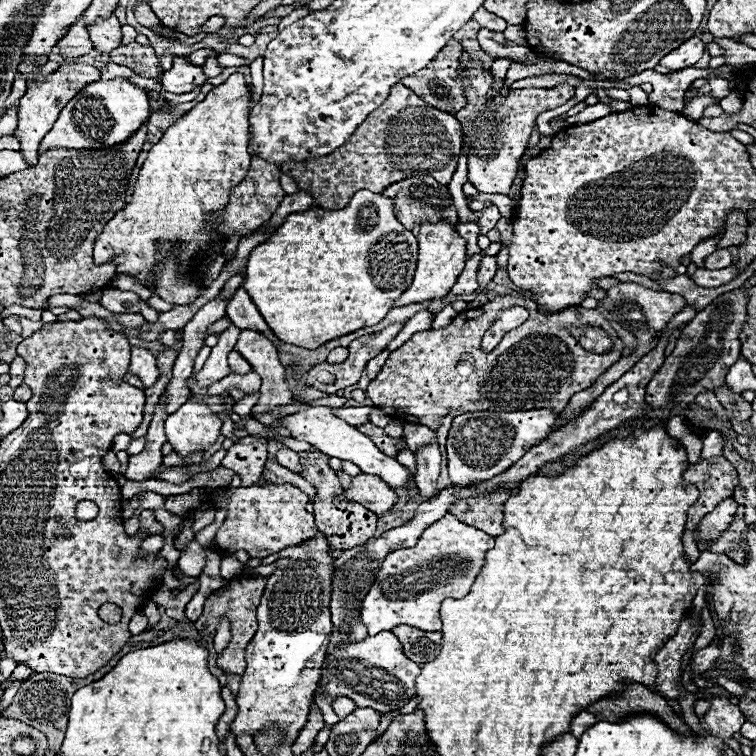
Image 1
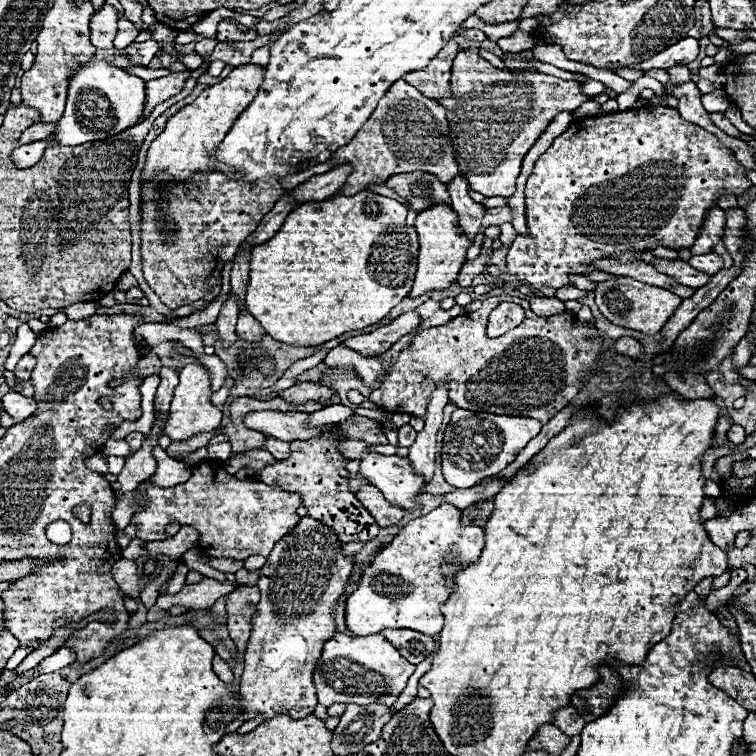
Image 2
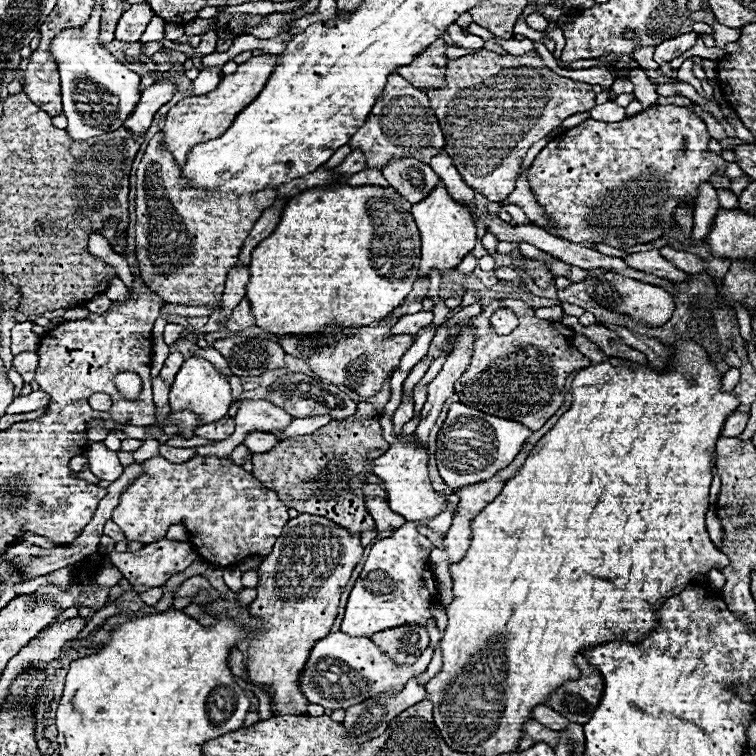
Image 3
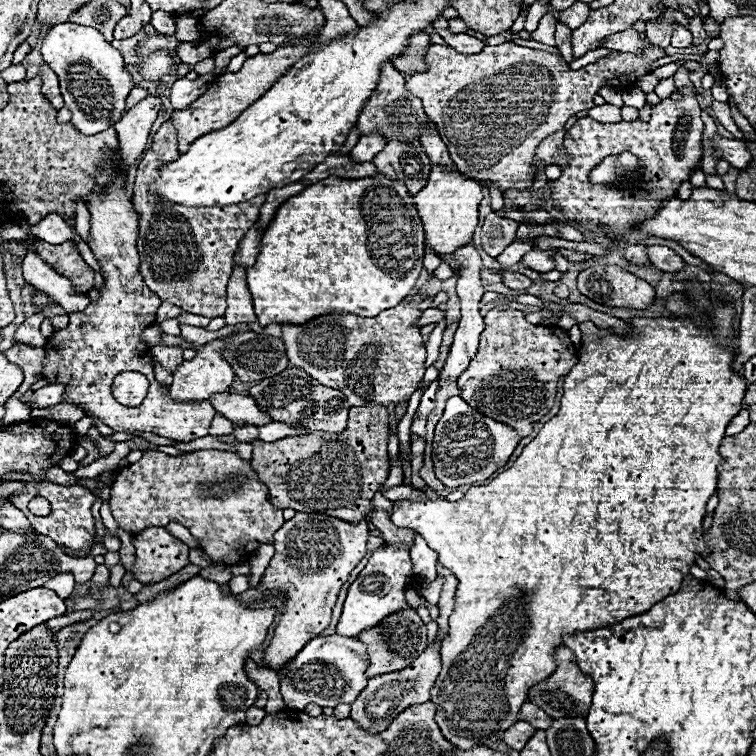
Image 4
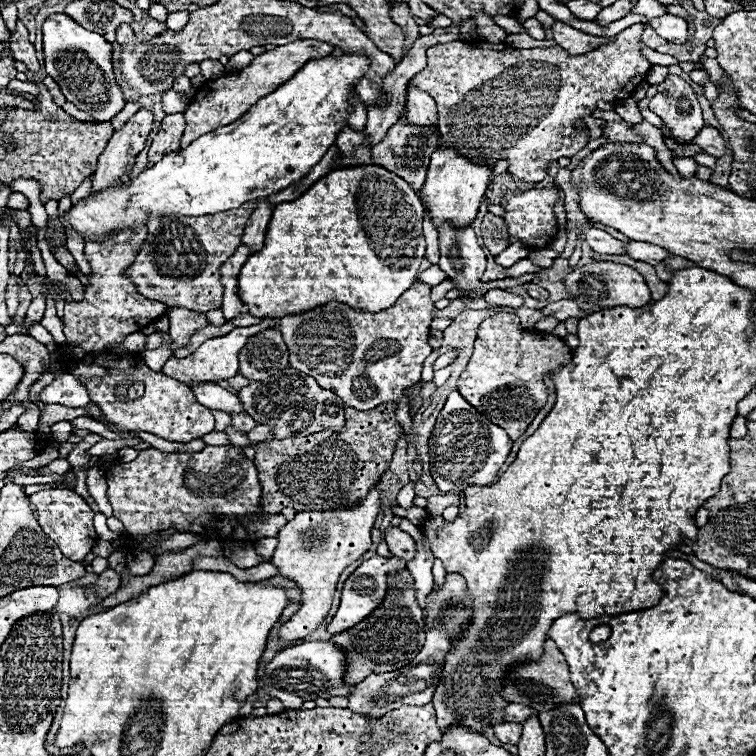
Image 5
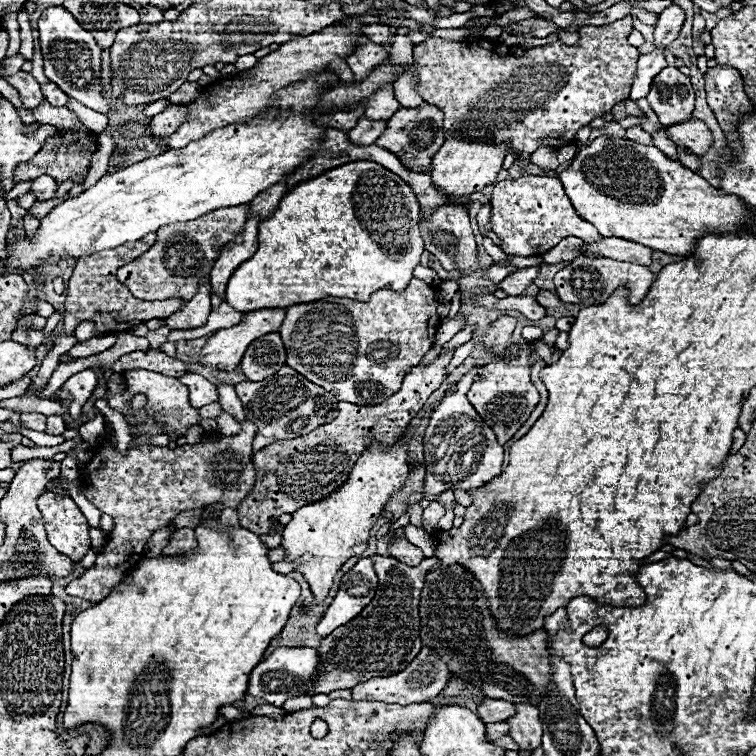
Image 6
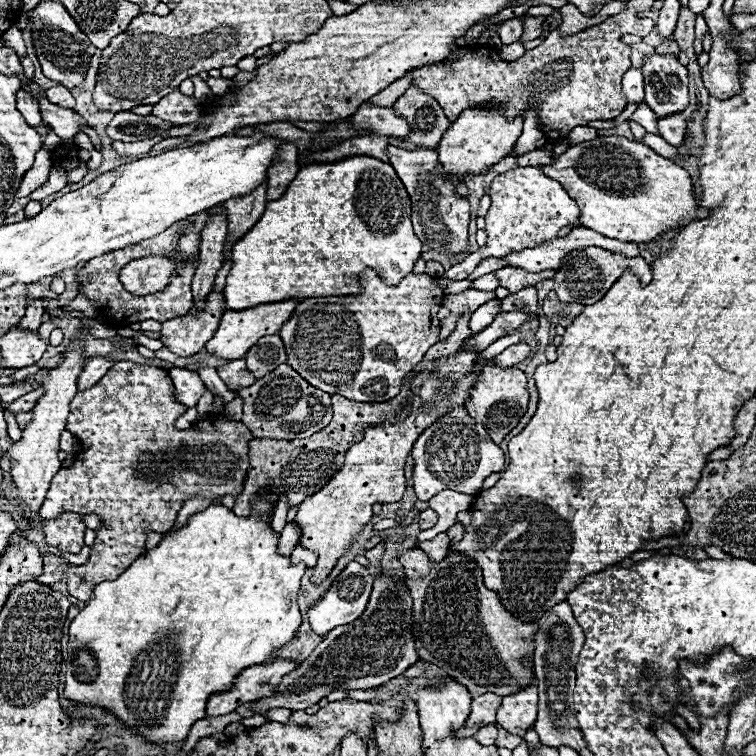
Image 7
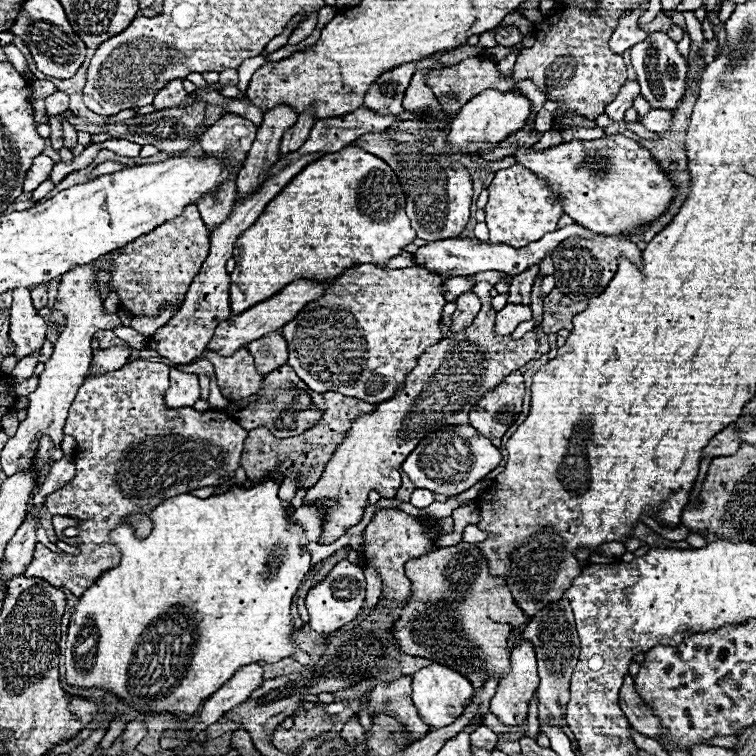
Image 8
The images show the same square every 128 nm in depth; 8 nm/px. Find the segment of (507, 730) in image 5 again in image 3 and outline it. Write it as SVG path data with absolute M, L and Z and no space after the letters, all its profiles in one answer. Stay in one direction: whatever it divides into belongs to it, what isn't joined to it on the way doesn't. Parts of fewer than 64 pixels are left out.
M530 720L530 722L524 724L524 736L522 736L520 744L518 744L518 750L526 750L528 746L534 746L536 742L548 742L548 746L554 748L558 740L556 740L556 732L554 730L542 726L536 720Z

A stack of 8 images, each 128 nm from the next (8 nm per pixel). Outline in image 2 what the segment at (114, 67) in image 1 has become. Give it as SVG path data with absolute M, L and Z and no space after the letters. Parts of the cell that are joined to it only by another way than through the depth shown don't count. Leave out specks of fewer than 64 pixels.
M128 66L128 68L124 68L128 74L132 74L132 76L140 76L145 82L160 78L162 76L167 76L170 73L169 69L151 69L149 67L142 66Z

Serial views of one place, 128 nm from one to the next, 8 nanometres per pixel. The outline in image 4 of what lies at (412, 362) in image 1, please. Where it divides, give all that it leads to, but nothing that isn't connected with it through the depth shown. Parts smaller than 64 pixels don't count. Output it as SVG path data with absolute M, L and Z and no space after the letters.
M496 306L484 316L484 332L480 336L480 348L478 354L472 358L468 370L458 378L460 398L468 402L478 412L504 422L518 430L520 436L528 436L536 422L540 422L550 408L554 406L554 398L558 392L558 380L560 376L568 374L568 370L580 360L576 346L570 342L570 336L566 330L558 326L538 326L530 324L522 310L510 308L510 306Z

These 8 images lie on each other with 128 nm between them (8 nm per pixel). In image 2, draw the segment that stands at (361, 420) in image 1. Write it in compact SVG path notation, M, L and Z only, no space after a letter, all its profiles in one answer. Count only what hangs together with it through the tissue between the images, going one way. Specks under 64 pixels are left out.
M334 404L334 406L326 406L324 410L314 412L310 416L310 422L312 422L312 426L318 426L318 424L324 424L324 422L346 422L352 416L356 416L352 408L342 406L342 404Z

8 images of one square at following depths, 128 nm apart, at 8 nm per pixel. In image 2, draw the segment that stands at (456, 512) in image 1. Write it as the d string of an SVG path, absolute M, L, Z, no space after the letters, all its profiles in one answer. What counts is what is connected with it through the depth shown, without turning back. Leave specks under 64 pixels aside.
M486 500L486 502L482 502L480 506L476 506L470 514L472 514L472 522L476 524L476 526L480 526L480 528L484 528L486 526L486 520L490 518L490 514L492 514L492 508L494 508L494 502L492 500Z

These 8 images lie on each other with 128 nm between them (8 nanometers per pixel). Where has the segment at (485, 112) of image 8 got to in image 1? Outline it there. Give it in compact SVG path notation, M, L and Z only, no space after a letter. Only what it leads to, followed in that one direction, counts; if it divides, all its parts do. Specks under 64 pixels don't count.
M424 222L420 226L420 234L418 234L418 246L420 248L418 248L418 264L416 264L414 280L412 280L410 288L400 298L396 298L394 308L402 308L408 304L418 304L418 302L446 296L464 268L466 240L460 238L458 232L448 222L436 222L436 224Z

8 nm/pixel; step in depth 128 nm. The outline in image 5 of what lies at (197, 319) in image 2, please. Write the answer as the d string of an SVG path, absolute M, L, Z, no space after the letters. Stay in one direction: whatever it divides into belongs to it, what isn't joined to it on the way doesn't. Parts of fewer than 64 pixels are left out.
M142 332L128 334L124 338L124 342L120 344L120 348L128 350L128 352L144 352L146 350L146 334L142 334Z

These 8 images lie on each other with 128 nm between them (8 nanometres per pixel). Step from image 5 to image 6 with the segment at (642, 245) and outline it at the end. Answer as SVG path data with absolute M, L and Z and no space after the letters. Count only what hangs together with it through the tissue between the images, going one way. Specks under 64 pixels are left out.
M602 238L600 242L594 244L586 244L586 248L590 252L608 256L612 260L620 260L620 262L632 262L632 264L640 264L640 266L650 266L652 264L652 248L624 240L624 238Z

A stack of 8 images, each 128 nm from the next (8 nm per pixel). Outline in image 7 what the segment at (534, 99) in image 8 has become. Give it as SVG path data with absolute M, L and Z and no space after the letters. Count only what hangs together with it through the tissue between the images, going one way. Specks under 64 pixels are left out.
M528 110L526 118L524 118L524 130L522 130L522 136L518 138L516 146L514 146L514 154L512 156L524 156L540 146L546 144L546 138L544 134L540 134L540 130L536 128L536 110Z

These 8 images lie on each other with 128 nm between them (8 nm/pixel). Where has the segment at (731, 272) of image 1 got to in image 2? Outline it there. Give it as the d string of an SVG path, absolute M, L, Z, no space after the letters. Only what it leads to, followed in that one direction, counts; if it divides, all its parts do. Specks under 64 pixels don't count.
M656 258L654 262L654 268L660 270L662 274L666 276L672 276L674 280L678 280L682 286L688 286L688 288L700 288L704 284L708 284L708 280L712 278L710 274L704 274L704 272L698 272L694 270L688 262L668 262L668 260L662 260L662 258Z

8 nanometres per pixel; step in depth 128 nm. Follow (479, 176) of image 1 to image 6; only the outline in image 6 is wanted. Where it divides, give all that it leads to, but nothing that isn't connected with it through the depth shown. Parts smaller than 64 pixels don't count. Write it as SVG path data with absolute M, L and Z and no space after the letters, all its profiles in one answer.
M632 16L616 20L608 26L582 26L578 30L578 46L566 46L560 40L540 48L524 50L522 56L498 54L494 46L482 42L448 42L442 38L430 38L414 48L414 58L418 66L418 92L422 98L438 106L444 112L444 132L446 136L460 136L474 142L496 142L506 144L506 148L516 156L526 168L534 150L542 146L562 148L574 144L580 128L588 126L594 118L610 112L612 106L628 100L630 86L636 74L638 50L628 44L628 34L634 30Z

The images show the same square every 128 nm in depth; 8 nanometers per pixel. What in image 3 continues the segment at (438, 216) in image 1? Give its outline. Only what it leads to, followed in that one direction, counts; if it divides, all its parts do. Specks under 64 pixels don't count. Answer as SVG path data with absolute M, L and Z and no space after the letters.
M414 158L390 162L382 174L390 186L396 188L412 204L426 198L432 188L440 184L440 178L434 174L434 170L428 164L416 162Z

